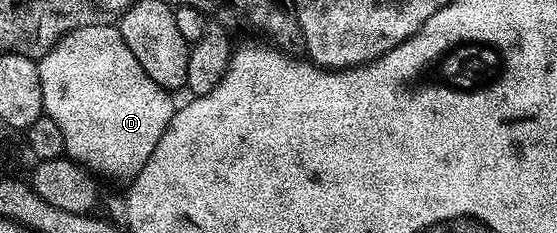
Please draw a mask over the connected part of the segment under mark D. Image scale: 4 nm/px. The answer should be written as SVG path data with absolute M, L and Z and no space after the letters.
M115 25L81 27L60 39L49 52L38 58L37 64L41 75L41 95L63 131L66 156L92 171L138 173L149 155L153 155L153 147L157 147L161 135L165 135L177 101L171 98L174 96L168 90L145 75L145 67L137 63L137 55L129 51L129 43L125 43L118 28Z

